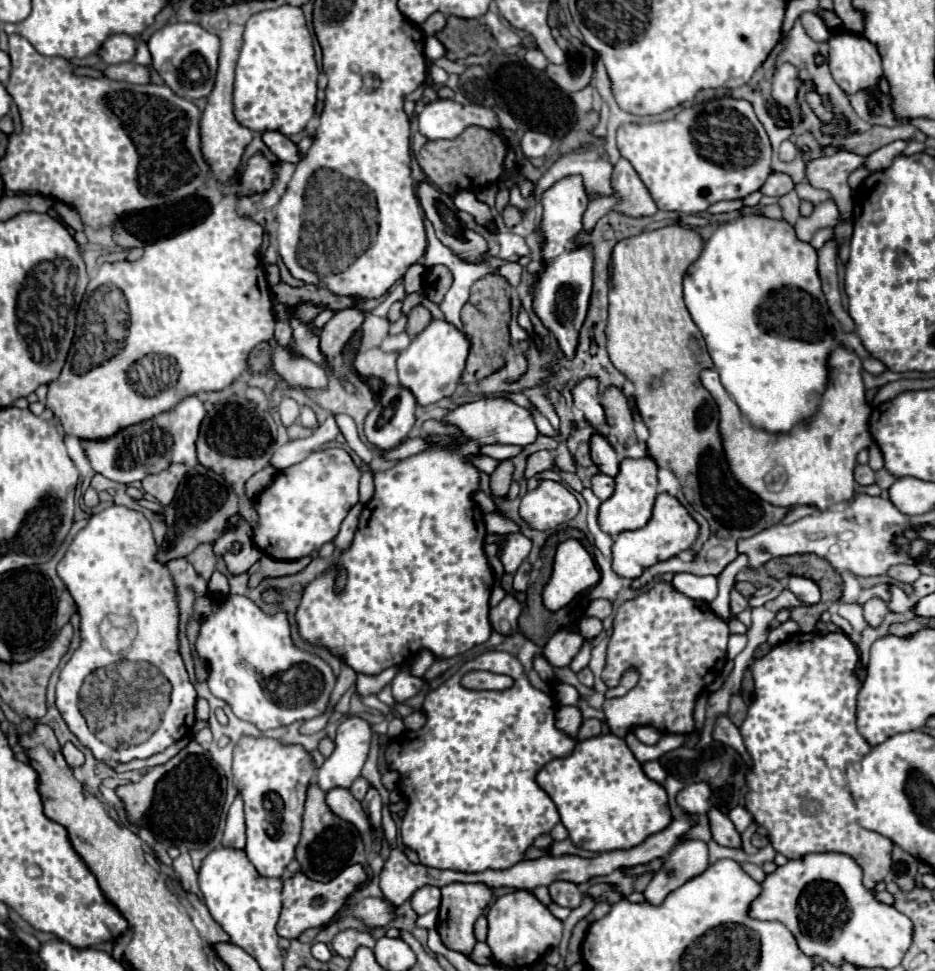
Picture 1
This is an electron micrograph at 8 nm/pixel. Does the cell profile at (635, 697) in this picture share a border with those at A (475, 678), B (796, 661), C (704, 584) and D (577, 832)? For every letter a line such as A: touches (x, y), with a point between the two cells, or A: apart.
A: apart
B: apart
C: touches (687, 595)
D: touches (617, 735)

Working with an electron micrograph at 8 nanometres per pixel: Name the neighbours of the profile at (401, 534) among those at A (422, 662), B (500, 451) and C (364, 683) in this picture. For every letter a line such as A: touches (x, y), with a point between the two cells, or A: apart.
A: touches (426, 649)
B: touches (498, 443)
C: touches (377, 673)

